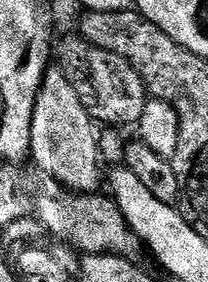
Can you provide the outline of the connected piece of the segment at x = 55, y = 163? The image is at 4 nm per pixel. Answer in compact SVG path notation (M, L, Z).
M58 70L48 71L43 79L37 102L34 104L30 142L29 154L32 163L68 191L75 194L91 194L98 189L95 187L99 184L101 157L96 125L81 106L81 100L73 86L69 86L63 73Z

